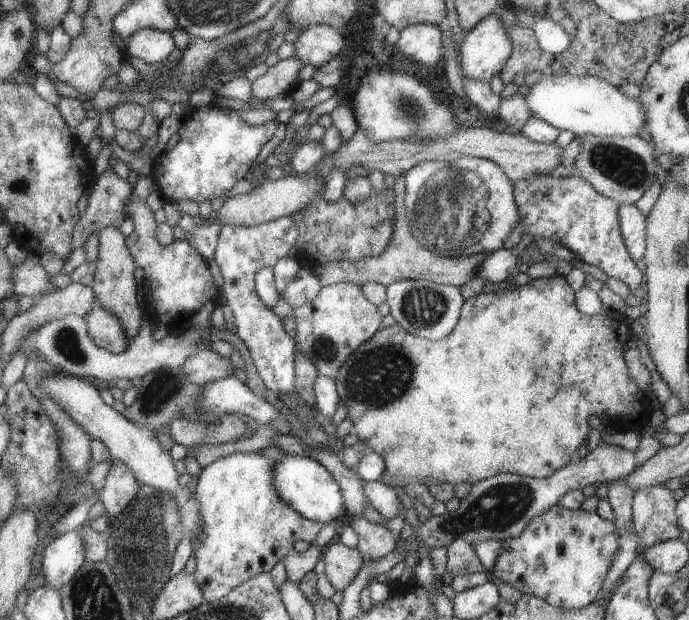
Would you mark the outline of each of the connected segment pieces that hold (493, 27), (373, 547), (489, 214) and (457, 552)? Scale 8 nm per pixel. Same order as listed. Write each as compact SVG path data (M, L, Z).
M489 15L484 18L473 29L466 33L463 42L460 45L460 69L461 76L474 78L480 82L489 82L498 73L501 73L504 66L507 65L510 57L512 46L510 38L506 34L507 26L496 16Z
M352 518L349 524L358 535L359 542L356 549L362 552L362 558L379 559L390 554L397 546L399 536L393 534L383 525L370 523L364 518Z
M466 156L456 161L425 161L412 168L406 180L406 217L410 231L420 246L444 258L464 258L502 248L519 224L519 209L512 194L512 183L498 163Z
M454 540L447 546L447 571L452 576L466 576L485 571L485 566L480 562L472 544L463 540Z

